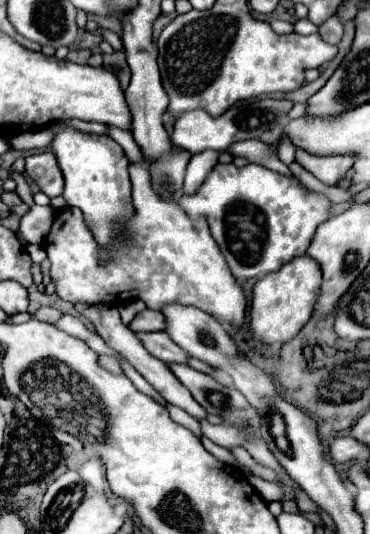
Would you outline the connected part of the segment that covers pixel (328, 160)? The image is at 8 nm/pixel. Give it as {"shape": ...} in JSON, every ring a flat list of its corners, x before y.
{"shape":[[298,149,296,161,324,185,338,185,346,177,346,171,352,167,354,157,316,157]]}

